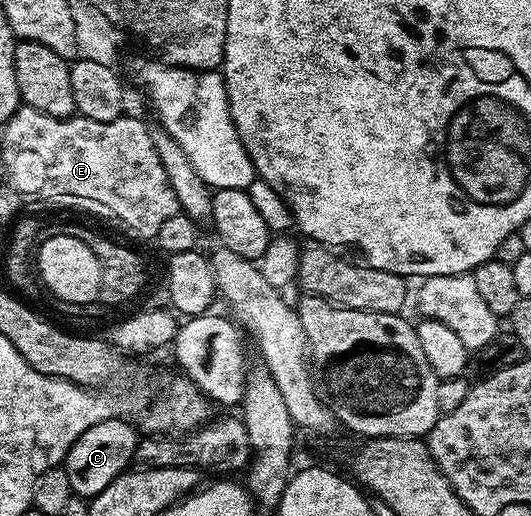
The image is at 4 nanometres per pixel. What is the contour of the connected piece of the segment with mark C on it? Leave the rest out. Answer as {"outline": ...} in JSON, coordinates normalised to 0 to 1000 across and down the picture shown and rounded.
{"outline":[[[215,806],[203,816],[168,828],[168,835],[160,835],[160,843],[153,843],[145,859],[130,866],[115,905],[122,921],[130,921],[130,944],[139,961],[158,967],[181,963],[190,952],[198,952],[198,944],[205,944],[205,936],[213,936],[213,928],[241,915],[243,903],[252,895],[256,826],[245,814],[239,814],[241,818],[224,814],[222,806]]]}

